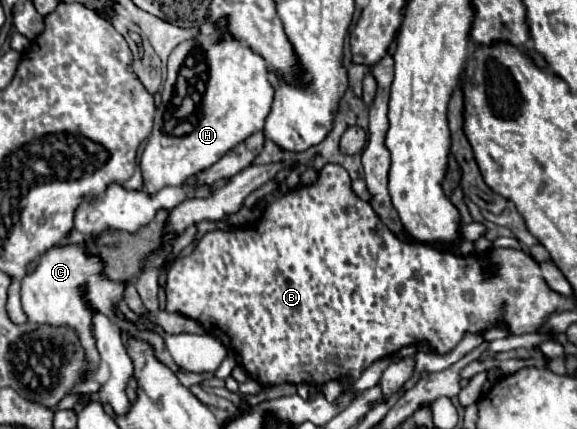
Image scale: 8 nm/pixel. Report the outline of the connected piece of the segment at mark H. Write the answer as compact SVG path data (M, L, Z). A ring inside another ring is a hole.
M225 20L219 22L219 26L211 36L199 34L193 40L181 42L169 56L167 62L169 74L163 84L161 106L157 108L153 132L141 156L141 172L145 180L145 190L149 194L155 194L163 186L185 184L193 174L215 164L225 152L243 142L247 136L251 136L257 130L263 130L265 118L273 102L269 66L249 46L233 38L223 38L223 30L225 30Z

